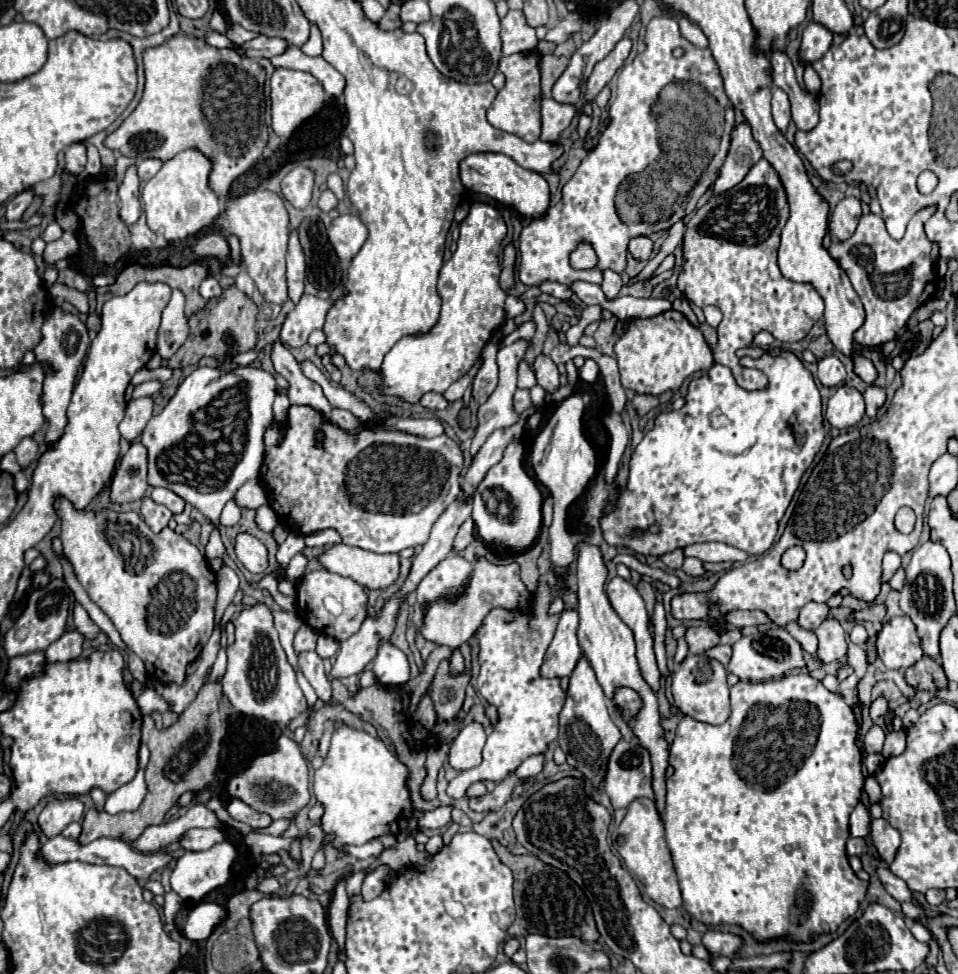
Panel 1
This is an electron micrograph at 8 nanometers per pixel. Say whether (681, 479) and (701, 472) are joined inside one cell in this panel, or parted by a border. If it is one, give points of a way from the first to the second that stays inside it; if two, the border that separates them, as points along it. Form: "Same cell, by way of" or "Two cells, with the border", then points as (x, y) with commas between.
Same cell, by way of (691, 476)

